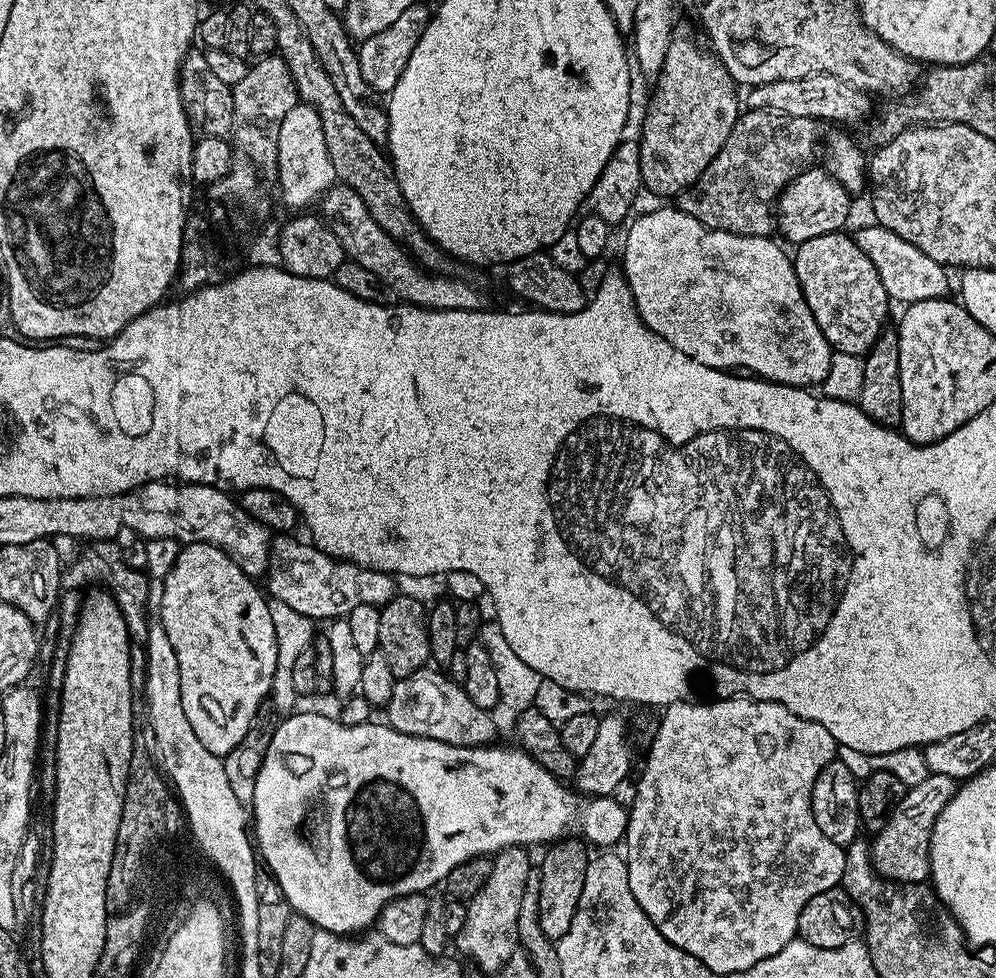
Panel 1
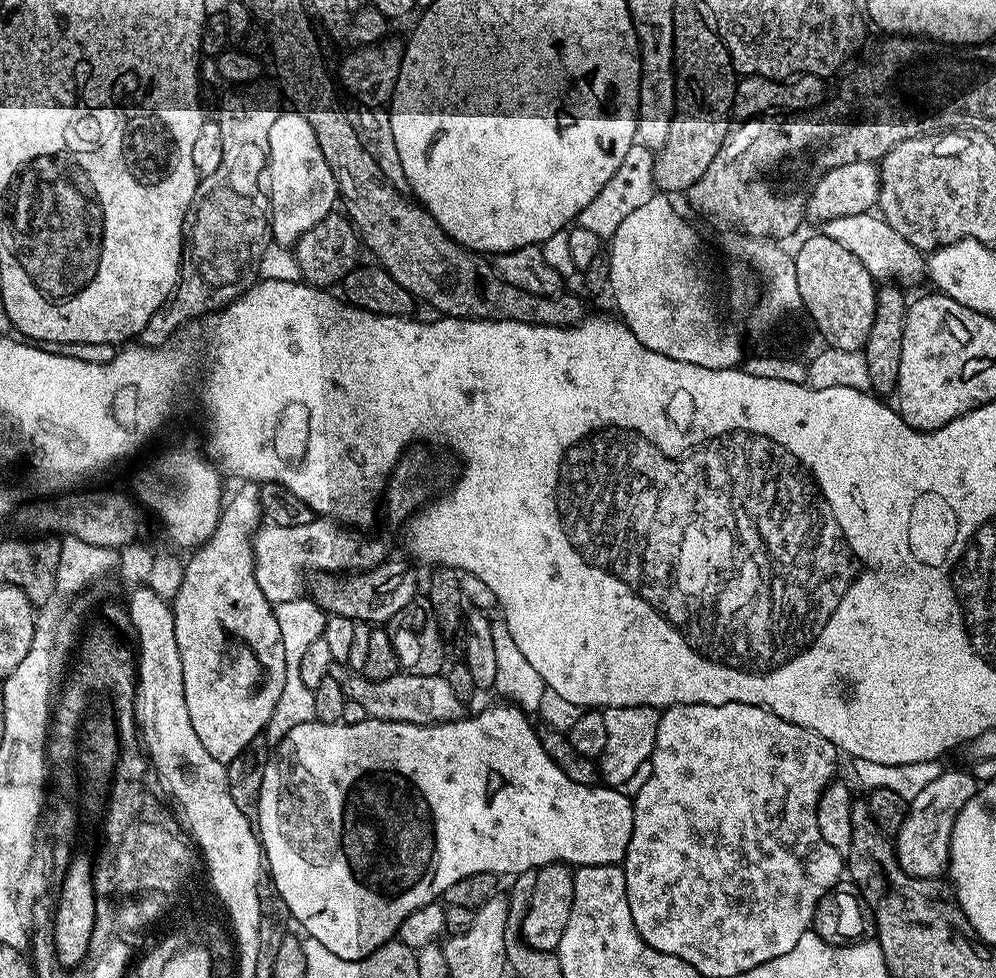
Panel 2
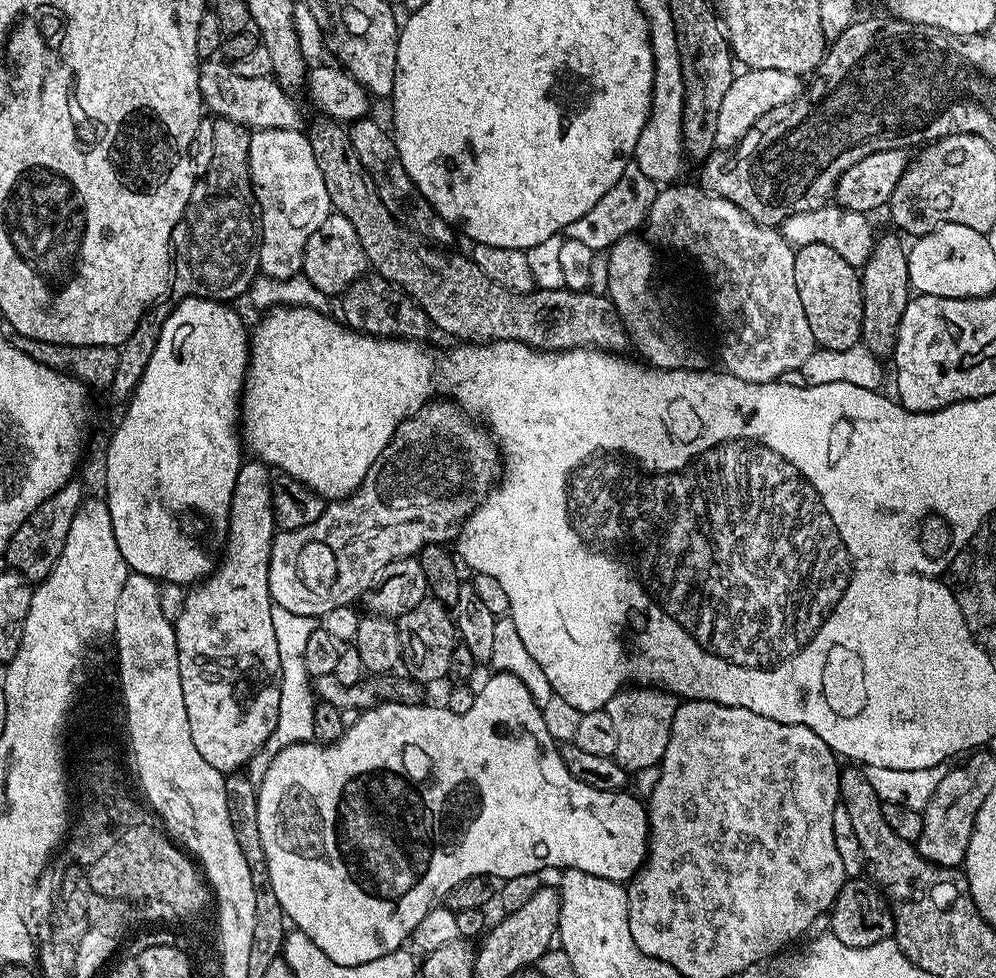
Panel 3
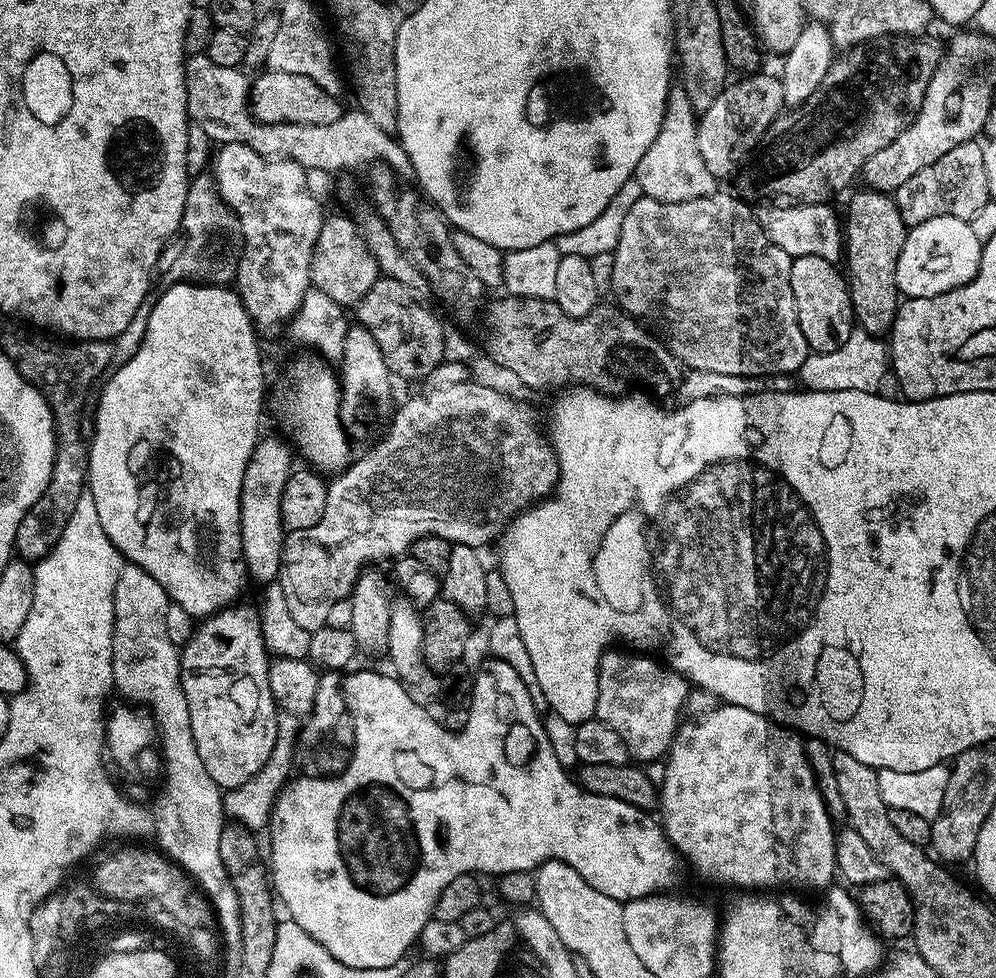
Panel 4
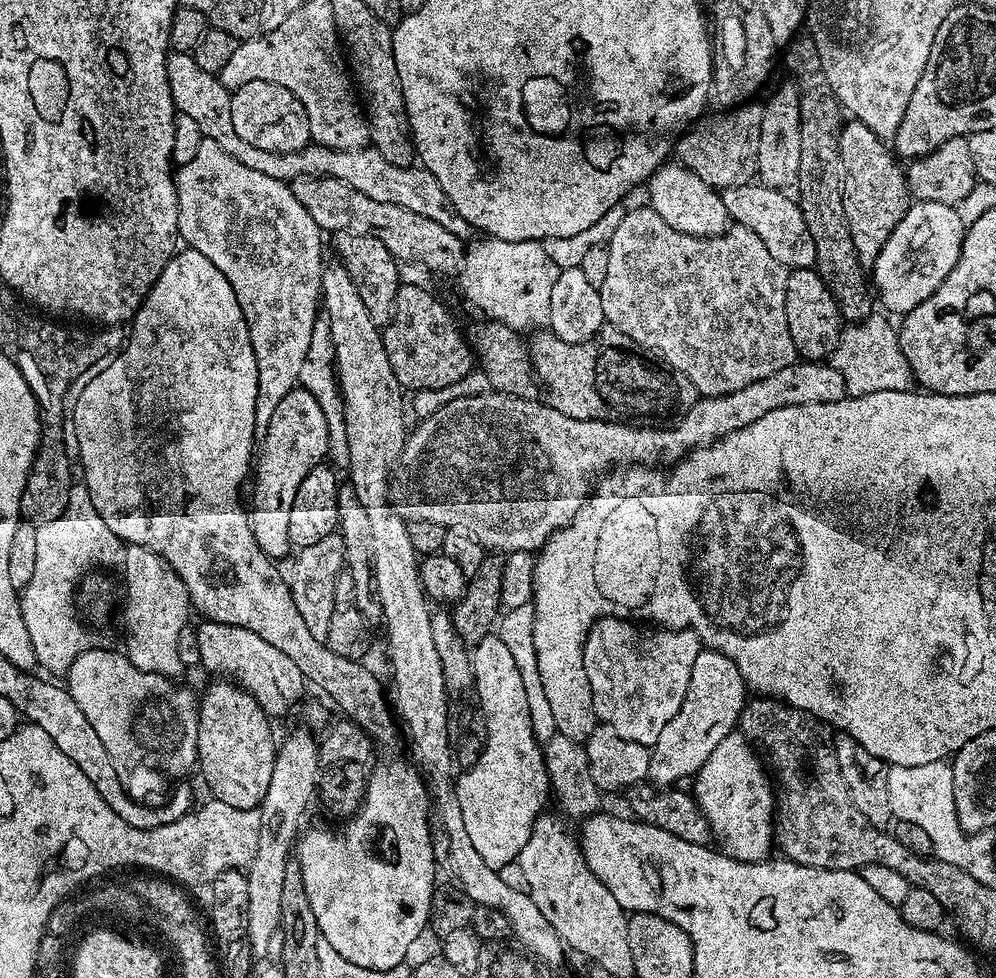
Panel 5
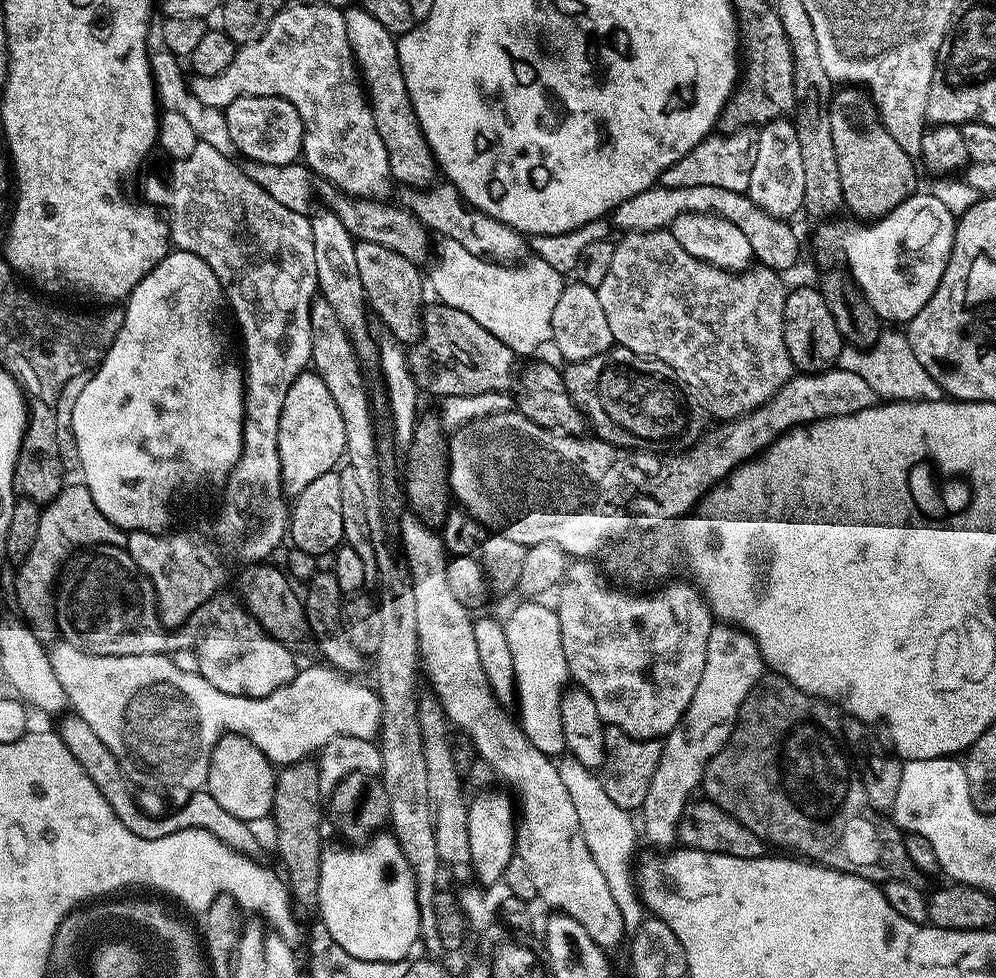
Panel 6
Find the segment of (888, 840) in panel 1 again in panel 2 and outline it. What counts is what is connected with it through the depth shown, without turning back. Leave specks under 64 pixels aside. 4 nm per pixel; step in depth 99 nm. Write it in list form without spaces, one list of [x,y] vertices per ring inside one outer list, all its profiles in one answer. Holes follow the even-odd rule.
[[[944,770],[940,777],[935,778],[934,782],[910,801],[905,820],[894,834],[896,860],[906,875],[919,880],[934,880],[945,875],[954,822],[962,806],[966,806],[966,802],[974,798],[977,787],[978,780],[970,773]]]

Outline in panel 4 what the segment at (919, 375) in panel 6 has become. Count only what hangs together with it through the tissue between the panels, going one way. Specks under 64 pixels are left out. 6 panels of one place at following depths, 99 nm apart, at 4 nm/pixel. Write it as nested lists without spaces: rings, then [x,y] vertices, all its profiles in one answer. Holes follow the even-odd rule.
[[[854,330],[838,350],[812,352],[806,362],[802,362],[798,373],[805,389],[809,392],[837,392],[838,390],[858,390],[876,392],[884,375],[890,372],[890,348],[879,336],[872,336],[863,330]]]

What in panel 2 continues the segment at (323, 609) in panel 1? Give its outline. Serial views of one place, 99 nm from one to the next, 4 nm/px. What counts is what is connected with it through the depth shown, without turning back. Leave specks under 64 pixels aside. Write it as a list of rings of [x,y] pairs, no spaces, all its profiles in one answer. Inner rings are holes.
[[[385,559],[384,563],[367,572],[358,572],[339,578],[334,574],[320,574],[311,581],[310,596],[325,613],[350,618],[369,626],[384,626],[407,606],[418,594],[416,572],[407,564],[409,561]]]

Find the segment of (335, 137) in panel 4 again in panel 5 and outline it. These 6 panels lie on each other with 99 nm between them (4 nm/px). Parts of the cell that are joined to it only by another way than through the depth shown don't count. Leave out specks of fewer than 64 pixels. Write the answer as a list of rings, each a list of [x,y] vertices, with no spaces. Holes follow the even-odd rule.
[[[169,51],[166,62],[166,78],[170,86],[172,102],[176,111],[194,118],[198,122],[201,137],[218,142],[226,154],[238,158],[242,166],[250,166],[250,170],[259,170],[270,178],[278,178],[291,182],[300,176],[329,176],[338,178],[354,190],[366,194],[366,198],[374,198],[377,202],[394,202],[394,206],[402,206],[402,210],[414,210],[414,214],[422,214],[422,218],[431,218],[438,226],[450,230],[459,240],[467,241],[474,229],[454,210],[450,198],[446,198],[446,190],[438,186],[438,178],[430,174],[423,166],[403,168],[394,166],[382,158],[377,148],[365,146],[349,152],[339,152],[321,144],[309,143],[308,147],[295,154],[267,152],[250,146],[250,142],[242,142],[238,134],[234,134],[234,122],[230,118],[230,102],[232,97],[229,89],[220,82],[219,75],[207,73],[195,62],[193,53]]]

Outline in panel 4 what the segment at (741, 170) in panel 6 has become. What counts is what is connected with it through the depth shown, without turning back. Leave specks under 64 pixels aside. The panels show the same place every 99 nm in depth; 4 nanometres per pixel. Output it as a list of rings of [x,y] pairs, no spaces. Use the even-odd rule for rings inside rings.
[[[748,74],[740,78],[737,84],[729,83],[714,99],[714,104],[699,113],[696,125],[698,151],[702,154],[702,162],[706,162],[706,170],[718,178],[732,178],[741,171],[750,153],[763,140],[765,130],[776,121],[785,107],[779,75],[760,75]]]

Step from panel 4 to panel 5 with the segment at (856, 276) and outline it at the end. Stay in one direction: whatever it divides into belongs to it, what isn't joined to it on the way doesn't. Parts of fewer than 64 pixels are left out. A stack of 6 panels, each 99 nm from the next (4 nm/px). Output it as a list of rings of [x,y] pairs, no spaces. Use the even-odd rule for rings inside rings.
[[[852,118],[849,121],[840,129],[844,171],[842,206],[846,210],[846,226],[850,226],[850,238],[860,265],[868,270],[875,264],[878,254],[882,254],[882,246],[886,246],[890,234],[894,234],[898,222],[902,222],[908,213],[908,178],[901,161],[885,141],[879,140],[860,120]]]

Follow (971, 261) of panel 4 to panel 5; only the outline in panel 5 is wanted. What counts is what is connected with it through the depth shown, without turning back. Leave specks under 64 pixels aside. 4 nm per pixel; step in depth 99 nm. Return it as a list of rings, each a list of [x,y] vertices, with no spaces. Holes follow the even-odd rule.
[[[925,200],[913,203],[870,269],[870,280],[879,303],[881,300],[889,313],[907,314],[914,306],[926,302],[926,298],[942,286],[946,274],[954,270],[965,231],[966,226],[953,205]]]

